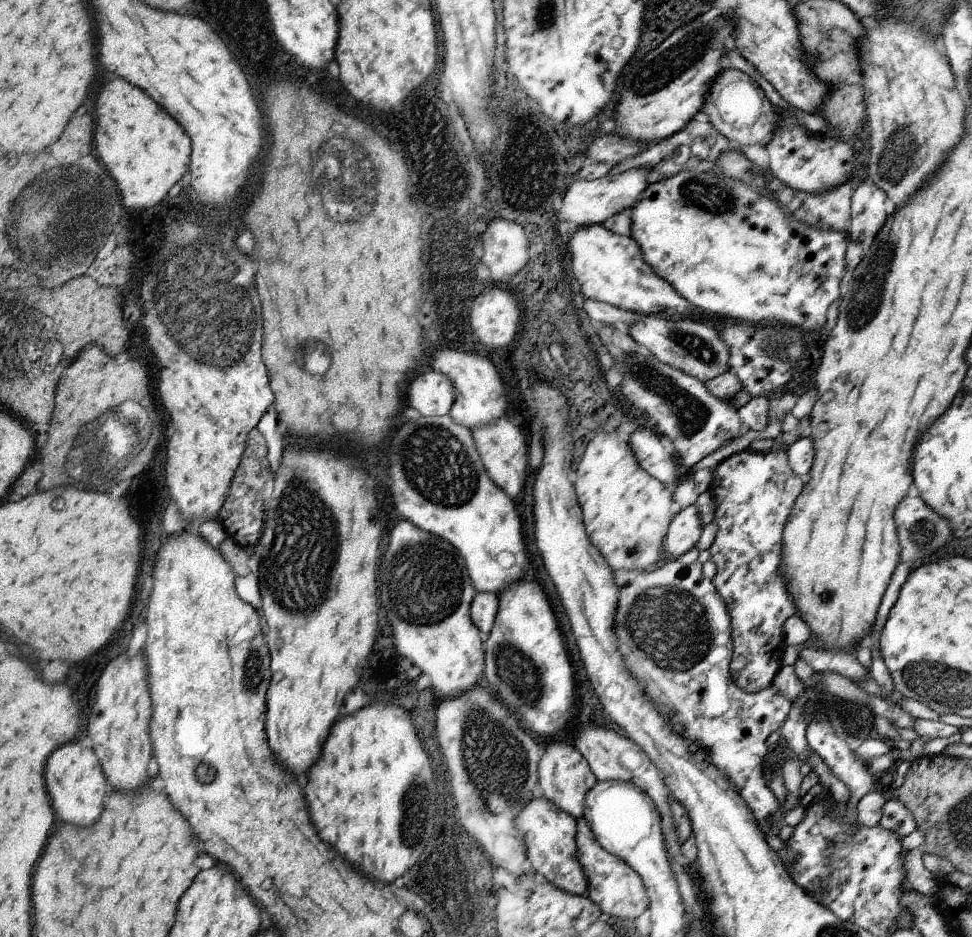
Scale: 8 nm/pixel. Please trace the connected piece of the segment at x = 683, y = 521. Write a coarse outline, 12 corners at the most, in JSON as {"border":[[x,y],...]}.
{"border":[[695,506],[675,514],[665,540],[667,558],[681,558],[699,540]]}

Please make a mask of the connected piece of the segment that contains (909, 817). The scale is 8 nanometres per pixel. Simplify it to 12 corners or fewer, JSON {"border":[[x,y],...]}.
{"border":[[899,800],[881,806],[879,828],[905,838],[915,818]]}

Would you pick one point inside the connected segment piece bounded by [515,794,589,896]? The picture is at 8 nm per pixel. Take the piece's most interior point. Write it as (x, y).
(549, 834)

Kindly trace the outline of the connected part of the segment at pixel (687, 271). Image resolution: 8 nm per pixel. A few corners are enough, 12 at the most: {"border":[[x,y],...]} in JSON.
{"border":[[715,172],[649,184],[643,258],[707,316],[815,332],[847,242]]}

